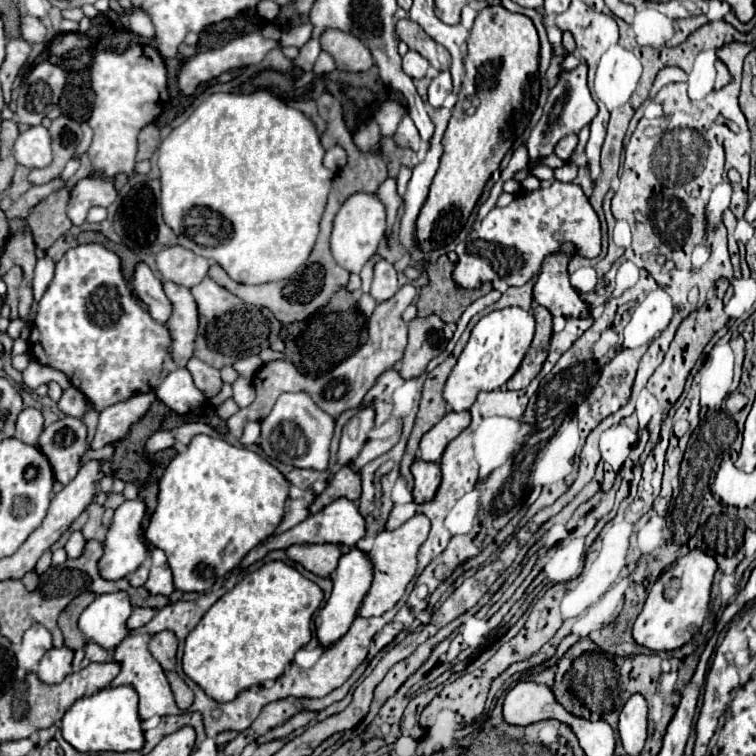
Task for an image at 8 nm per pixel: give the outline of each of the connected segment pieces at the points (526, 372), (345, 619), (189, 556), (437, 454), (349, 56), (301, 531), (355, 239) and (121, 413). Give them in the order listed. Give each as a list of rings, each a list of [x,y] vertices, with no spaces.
[[[537,306],[533,312],[535,312],[535,320],[537,320],[537,332],[535,332],[531,348],[529,348],[527,356],[523,358],[519,370],[507,382],[509,390],[521,390],[521,388],[529,386],[529,382],[541,372],[543,362],[547,360],[547,350],[549,350],[549,342],[551,342],[551,314],[543,306]]]
[[[357,548],[351,550],[349,554],[343,554],[331,580],[333,580],[333,592],[331,592],[327,604],[321,608],[321,612],[315,618],[315,634],[317,634],[319,644],[325,648],[337,644],[349,632],[353,620],[357,618],[357,610],[361,606],[361,600],[367,594],[371,580],[373,580],[373,566],[369,562],[369,556]]]
[[[199,434],[183,454],[177,454],[159,482],[159,504],[145,530],[145,538],[165,550],[173,568],[175,588],[181,592],[205,592],[211,584],[231,572],[241,558],[263,538],[271,536],[285,514],[289,480],[259,454],[244,446],[233,446],[221,438]]]
[[[449,412],[421,440],[421,460],[439,462],[447,444],[455,440],[471,422],[469,412]]]
[[[325,30],[321,36],[321,48],[329,52],[343,72],[367,72],[373,66],[373,56],[369,48],[351,34],[341,30]]]
[[[339,498],[295,526],[295,544],[345,544],[353,548],[365,536],[365,520],[357,506]]]
[[[357,192],[349,196],[333,222],[333,234],[331,234],[331,252],[339,266],[343,266],[349,272],[361,272],[365,262],[377,252],[377,246],[385,234],[385,206],[375,194]]]
[[[137,394],[129,400],[123,400],[119,404],[113,404],[105,408],[99,416],[97,434],[91,442],[91,448],[103,448],[111,442],[117,442],[129,434],[129,428],[149,410],[153,404],[155,394]]]

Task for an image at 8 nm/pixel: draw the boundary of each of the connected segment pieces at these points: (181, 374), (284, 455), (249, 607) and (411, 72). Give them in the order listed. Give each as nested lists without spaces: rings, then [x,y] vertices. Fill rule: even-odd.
[[[177,368],[175,372],[171,372],[155,390],[155,394],[177,414],[187,414],[205,402],[203,394],[195,388],[187,368]]]
[[[305,392],[281,394],[265,420],[261,420],[261,448],[263,452],[283,464],[295,468],[327,470],[329,464],[329,444],[333,438],[335,420],[325,414]]]
[[[273,560],[263,564],[261,568],[243,576],[239,584],[225,596],[221,596],[213,608],[201,618],[195,630],[189,632],[185,640],[183,654],[183,672],[197,682],[203,692],[217,700],[229,702],[241,690],[263,684],[265,680],[275,680],[283,674],[283,670],[291,664],[295,652],[303,648],[311,640],[311,618],[323,600],[321,588],[299,574],[293,566]]]
[[[409,50],[403,56],[403,72],[411,78],[423,78],[429,70],[429,62],[415,50]]]

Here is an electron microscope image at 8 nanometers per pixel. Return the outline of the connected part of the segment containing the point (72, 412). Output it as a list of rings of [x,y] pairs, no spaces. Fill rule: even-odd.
[[[73,386],[67,388],[67,390],[63,390],[63,396],[59,400],[59,408],[67,416],[75,416],[75,418],[83,418],[89,412],[87,398],[77,388],[73,388]]]

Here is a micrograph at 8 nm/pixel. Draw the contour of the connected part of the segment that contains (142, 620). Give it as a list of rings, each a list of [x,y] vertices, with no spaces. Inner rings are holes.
[[[133,608],[133,614],[127,622],[129,628],[139,628],[139,626],[145,626],[155,614],[155,608]]]

